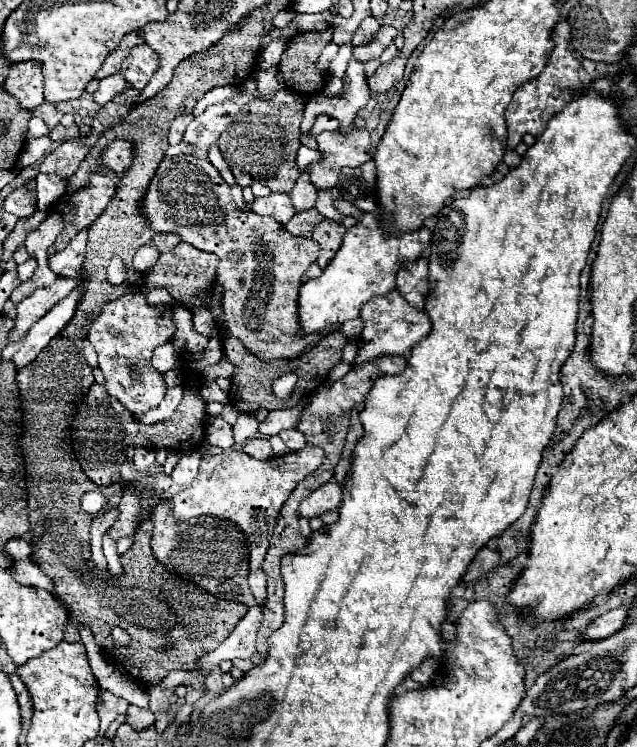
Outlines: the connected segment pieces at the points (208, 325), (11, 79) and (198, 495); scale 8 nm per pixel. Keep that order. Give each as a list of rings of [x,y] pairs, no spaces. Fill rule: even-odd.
[[[180,242],[174,250],[160,254],[156,266],[152,268],[152,272],[144,280],[144,292],[152,290],[156,286],[166,288],[178,304],[186,306],[192,312],[196,332],[210,338],[212,332],[216,330],[216,322],[214,322],[212,312],[202,304],[202,300],[208,300],[212,296],[210,292],[214,290],[214,284],[216,284],[216,268],[218,268],[218,256],[216,254],[202,252],[202,250],[198,250],[186,242]]]
[[[36,60],[14,62],[10,66],[4,86],[6,92],[12,92],[22,108],[32,110],[40,106],[44,102],[42,64],[38,64]]]
[[[306,446],[298,452],[290,452],[286,456],[272,456],[268,460],[256,460],[240,450],[234,450],[218,464],[218,468],[212,472],[206,484],[200,486],[200,490],[182,490],[170,498],[172,516],[178,522],[192,520],[198,516],[230,520],[246,536],[246,544],[250,546],[248,572],[256,572],[264,562],[282,504],[292,494],[296,484],[310,476],[322,462],[324,452],[318,446]]]

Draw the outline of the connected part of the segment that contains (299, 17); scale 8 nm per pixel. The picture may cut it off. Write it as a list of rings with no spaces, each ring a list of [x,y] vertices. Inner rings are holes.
[[[322,12],[322,14],[296,14],[294,20],[299,31],[318,31],[322,32],[332,26],[332,16],[330,12]]]

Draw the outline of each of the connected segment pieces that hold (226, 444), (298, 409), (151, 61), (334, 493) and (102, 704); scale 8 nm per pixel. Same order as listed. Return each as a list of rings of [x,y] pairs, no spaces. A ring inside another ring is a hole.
[[[216,416],[214,422],[206,428],[206,440],[208,440],[212,446],[220,446],[220,448],[224,448],[224,450],[232,448],[232,446],[234,446],[232,426],[230,426],[222,416]]]
[[[300,402],[300,404],[296,404],[294,408],[284,408],[284,410],[274,410],[274,412],[270,412],[270,416],[268,416],[264,422],[260,422],[260,426],[258,426],[260,434],[264,434],[264,436],[274,436],[274,434],[278,434],[280,430],[296,428],[296,426],[298,426],[298,420],[302,418],[302,410],[304,410],[304,408],[306,408],[306,404]]]
[[[140,44],[132,48],[122,62],[122,76],[136,90],[146,88],[150,76],[156,70],[158,70],[158,54],[148,44]]]
[[[328,480],[320,488],[316,488],[306,500],[300,504],[300,516],[314,518],[326,510],[336,510],[342,502],[342,492],[336,480]]]
[[[106,690],[100,692],[98,696],[98,714],[100,714],[100,722],[102,722],[102,730],[108,730],[108,726],[112,724],[112,720],[118,714],[124,714],[128,708],[128,702],[124,698],[118,698]]]

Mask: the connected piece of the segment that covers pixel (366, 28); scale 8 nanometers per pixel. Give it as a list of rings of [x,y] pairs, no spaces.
[[[374,16],[364,18],[362,24],[360,24],[360,28],[356,30],[356,34],[354,34],[354,38],[352,38],[354,46],[358,46],[358,44],[366,44],[366,42],[374,40],[374,34],[376,34],[378,30],[380,30],[380,24],[378,24],[378,20],[376,20]]]

